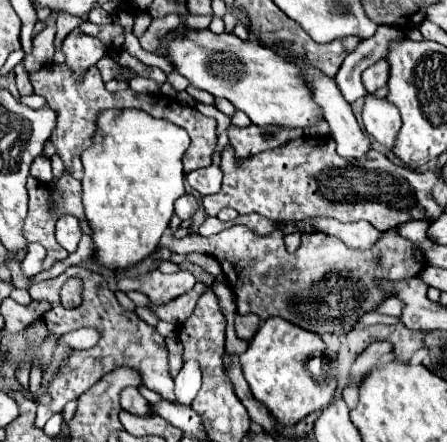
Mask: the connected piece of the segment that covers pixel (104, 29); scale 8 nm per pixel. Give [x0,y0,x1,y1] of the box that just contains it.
[80,21,124,51]

